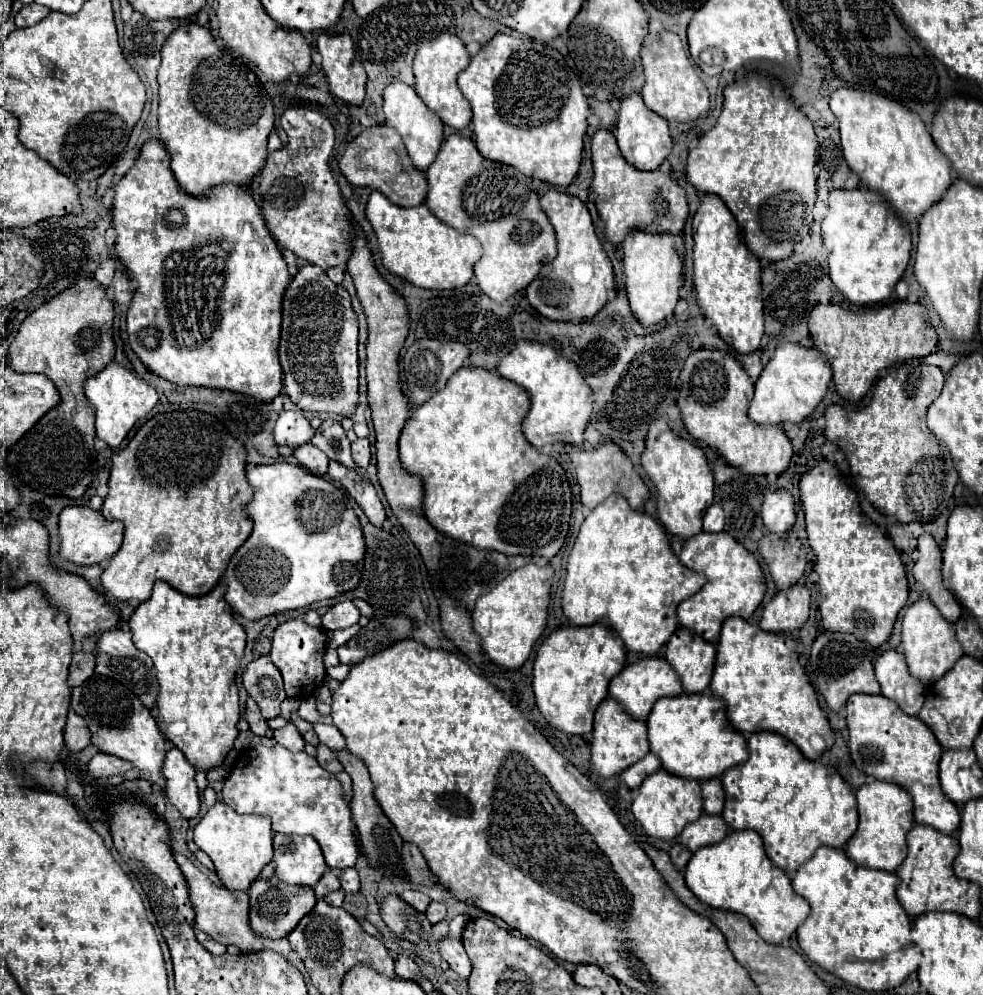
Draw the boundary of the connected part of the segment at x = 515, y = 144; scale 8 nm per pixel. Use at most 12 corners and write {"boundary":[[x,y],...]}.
{"boundary":[[497,33],[459,73],[483,157],[569,187],[589,103],[559,51]]}

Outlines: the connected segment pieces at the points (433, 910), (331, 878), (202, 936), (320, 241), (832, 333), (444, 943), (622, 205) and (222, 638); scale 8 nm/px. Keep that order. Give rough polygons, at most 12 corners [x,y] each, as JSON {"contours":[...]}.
{"contours":[[[431,901],[425,915],[431,925],[445,919],[445,905]],[[329,869],[313,885],[315,897],[323,899],[337,891],[339,871]],[[197,931],[197,941],[213,955],[223,955],[225,945]],[[281,115],[289,143],[259,175],[273,239],[345,267],[353,219],[329,169],[333,127]],[[905,301],[809,317],[835,391],[859,403],[879,371],[937,345]],[[451,937],[437,943],[441,957],[463,979],[473,965],[463,943]],[[611,131],[591,139],[605,237],[679,235],[685,191],[631,167]],[[217,585],[131,615],[165,739],[195,771],[239,735],[247,639]]]}

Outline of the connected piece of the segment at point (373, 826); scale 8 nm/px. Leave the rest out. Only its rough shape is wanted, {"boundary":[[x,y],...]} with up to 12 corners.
{"boundary":[[337,759],[353,779],[361,853],[385,877],[405,877],[403,841],[373,799],[363,761]]}

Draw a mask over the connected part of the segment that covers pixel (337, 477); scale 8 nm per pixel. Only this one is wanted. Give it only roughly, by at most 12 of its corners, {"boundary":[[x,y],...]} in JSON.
{"boundary":[[329,461],[327,475],[347,489],[369,521],[383,525],[383,509],[371,481]]}

